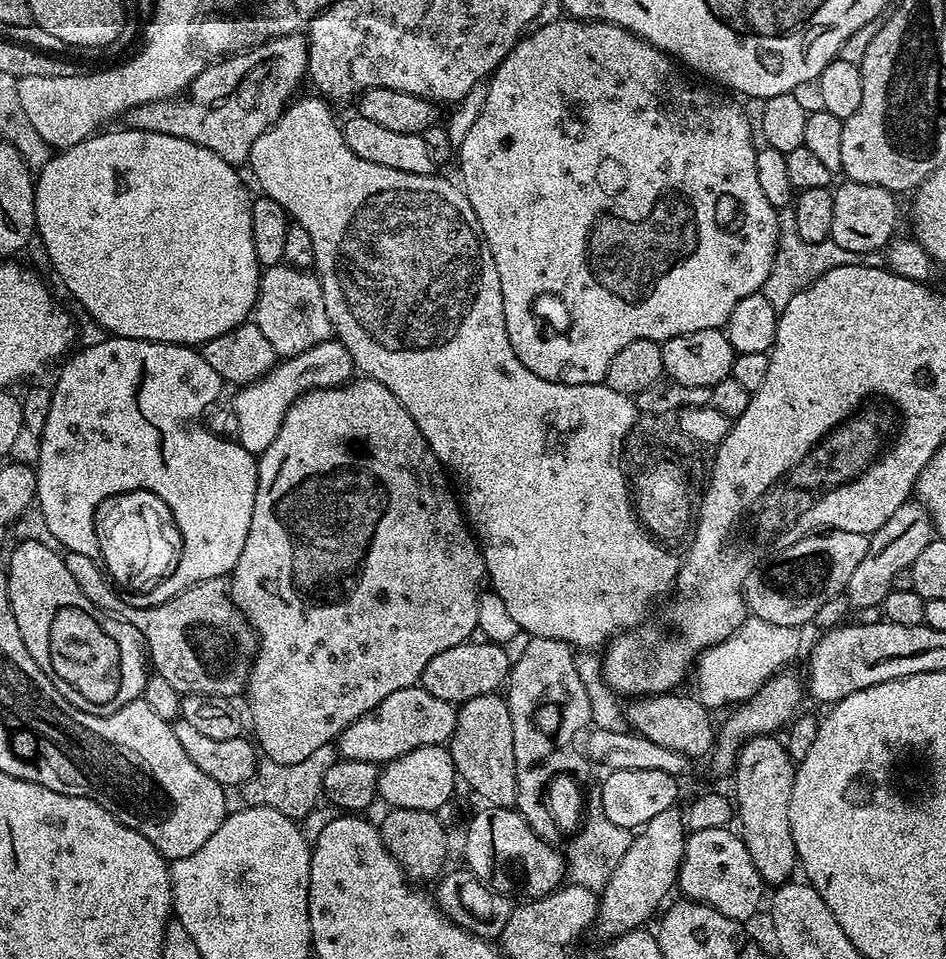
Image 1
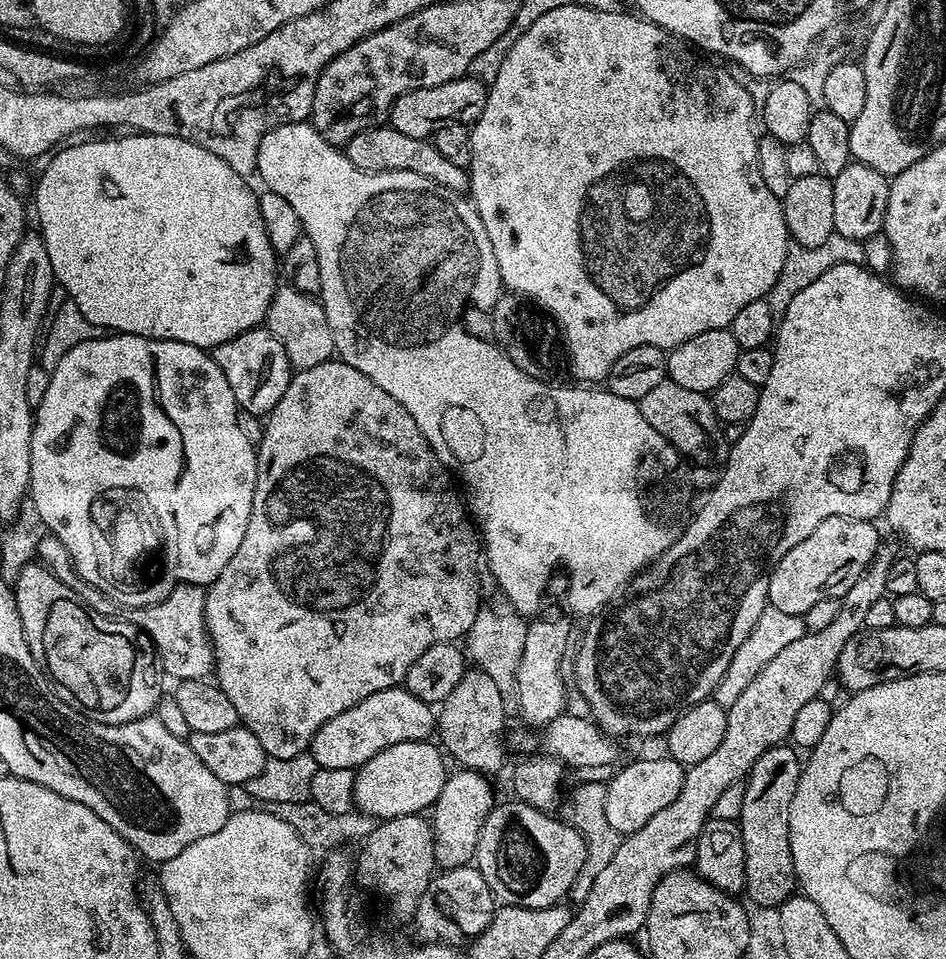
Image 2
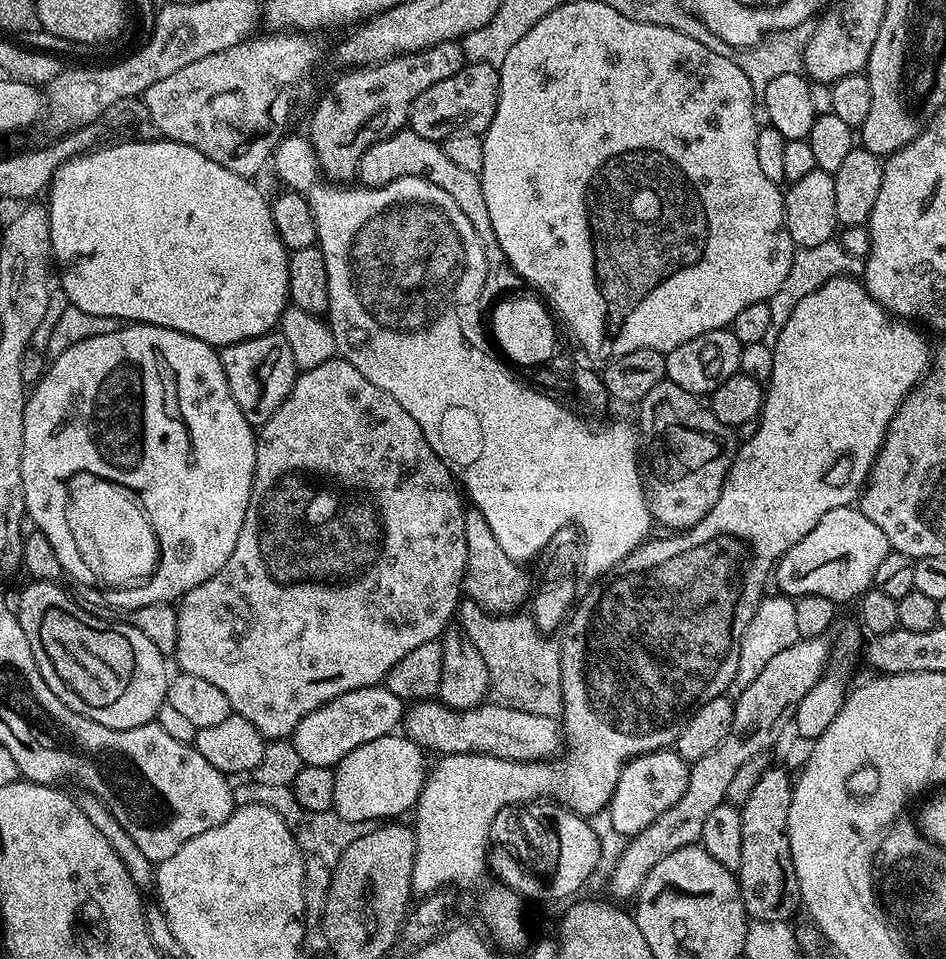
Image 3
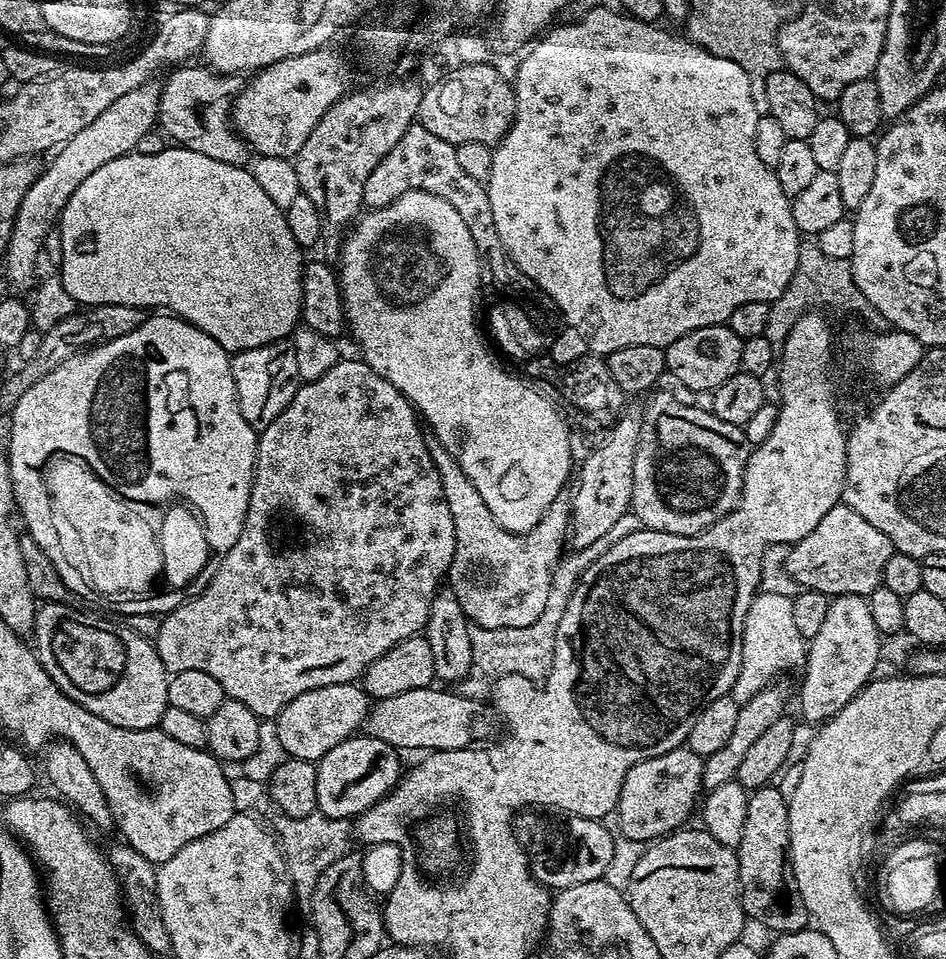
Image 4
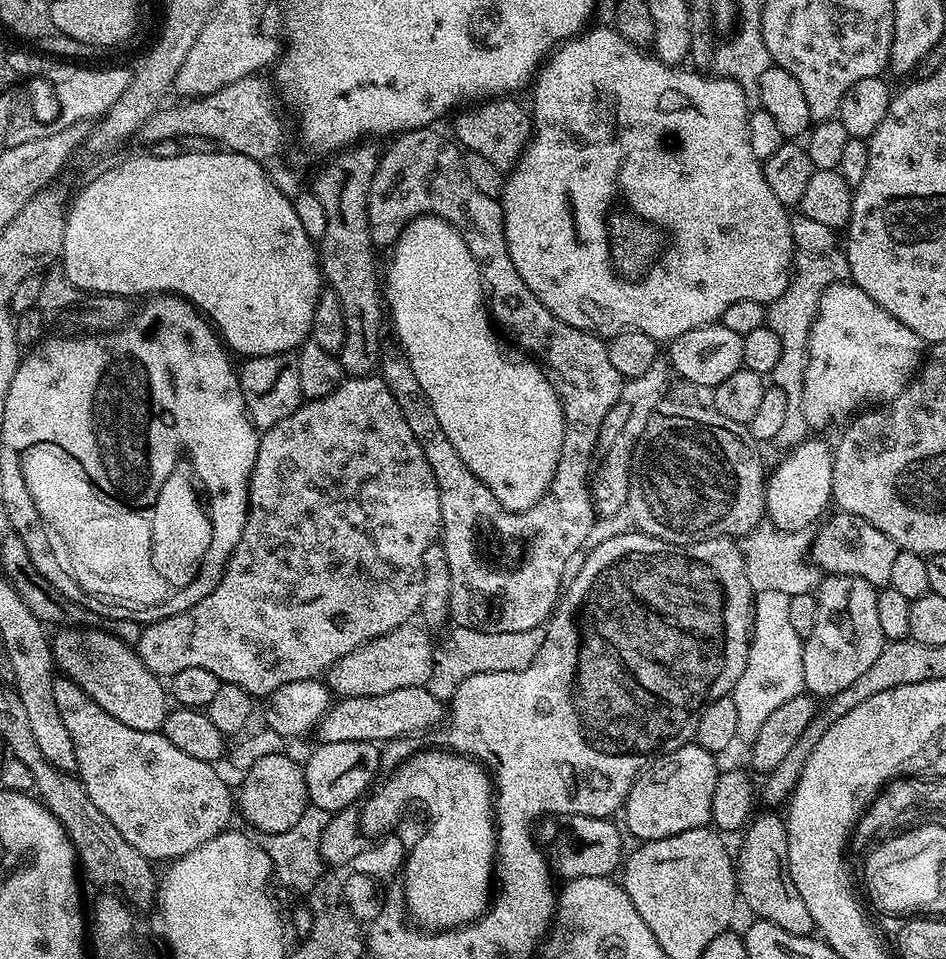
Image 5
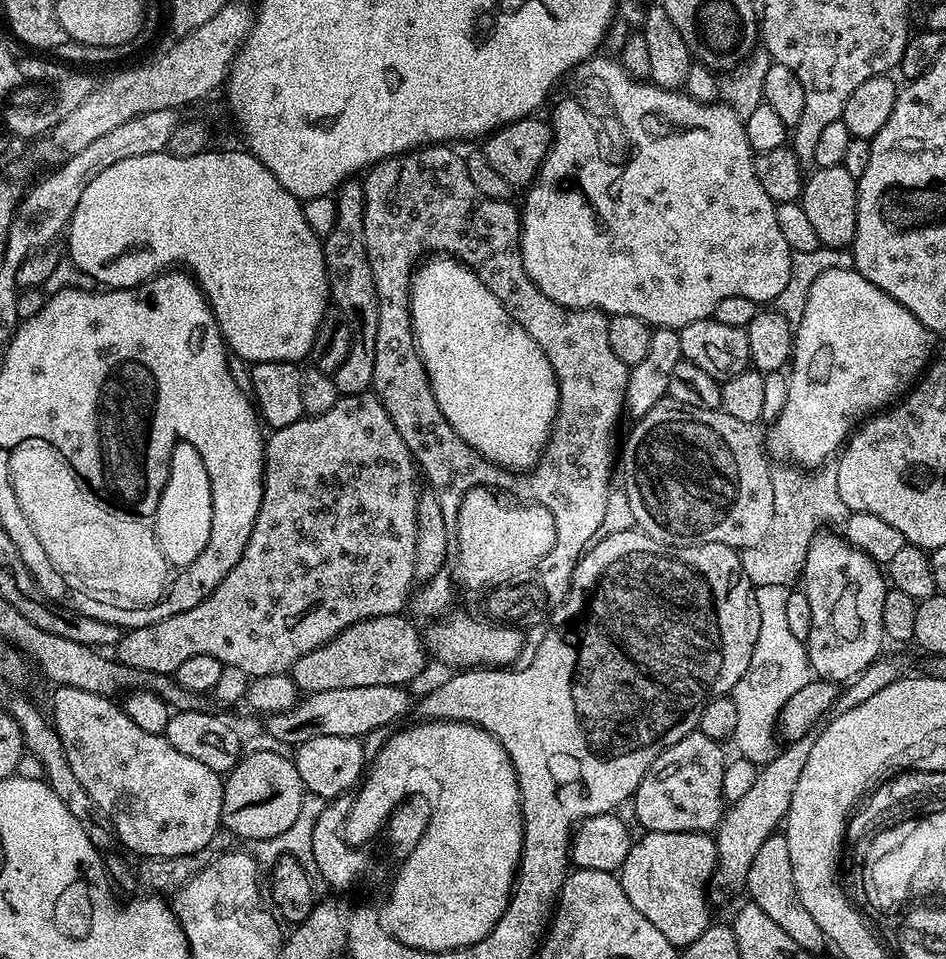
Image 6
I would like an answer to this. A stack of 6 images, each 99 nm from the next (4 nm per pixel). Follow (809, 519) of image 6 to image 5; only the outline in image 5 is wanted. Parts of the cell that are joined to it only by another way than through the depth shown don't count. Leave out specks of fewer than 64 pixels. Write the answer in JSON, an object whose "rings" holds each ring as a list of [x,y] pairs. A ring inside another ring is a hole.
{"rings":[[[761,522],[756,529],[743,537],[746,582],[750,582],[753,593],[766,590],[779,590],[787,596],[815,593],[820,587],[822,576],[806,559],[812,546],[812,538],[811,531],[787,532],[771,522]]]}

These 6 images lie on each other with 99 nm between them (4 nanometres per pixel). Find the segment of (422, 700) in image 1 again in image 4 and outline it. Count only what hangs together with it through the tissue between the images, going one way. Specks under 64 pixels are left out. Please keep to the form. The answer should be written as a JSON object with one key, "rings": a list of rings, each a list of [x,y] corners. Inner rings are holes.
{"rings":[[[356,682],[318,686],[318,690],[298,694],[298,698],[294,698],[294,702],[287,704],[274,718],[285,757],[320,761],[326,754],[330,754],[330,750],[334,750],[334,746],[338,746],[338,742],[346,742],[363,729],[369,711],[370,698]]]}

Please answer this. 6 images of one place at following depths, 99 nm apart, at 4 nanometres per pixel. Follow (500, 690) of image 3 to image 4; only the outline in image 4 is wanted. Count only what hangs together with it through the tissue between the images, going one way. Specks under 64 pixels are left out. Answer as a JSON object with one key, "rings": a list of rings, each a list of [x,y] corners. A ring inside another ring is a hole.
{"rings":[[[631,512],[625,514],[602,538],[589,544],[582,550],[569,551],[563,555],[558,563],[552,567],[552,589],[550,598],[546,602],[546,610],[538,618],[538,622],[530,622],[530,626],[514,626],[513,628],[489,628],[473,627],[470,634],[470,642],[474,650],[474,662],[468,676],[459,685],[458,691],[462,696],[480,698],[487,693],[491,685],[502,679],[503,676],[521,676],[530,678],[534,682],[540,682],[547,677],[552,668],[554,658],[554,642],[558,638],[558,622],[562,622],[562,614],[566,614],[566,606],[574,594],[576,584],[580,576],[594,561],[602,556],[614,544],[622,538],[641,529],[641,522]]]}

